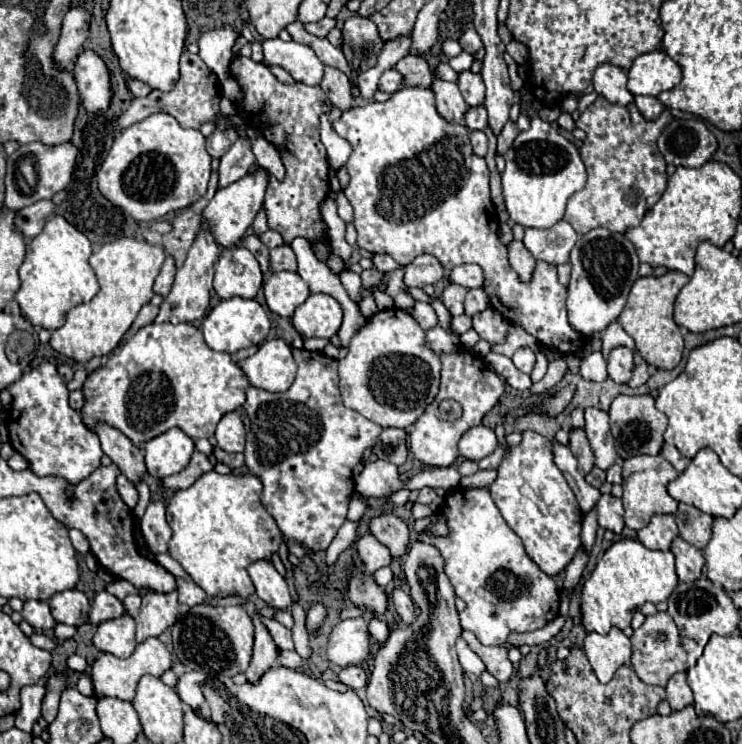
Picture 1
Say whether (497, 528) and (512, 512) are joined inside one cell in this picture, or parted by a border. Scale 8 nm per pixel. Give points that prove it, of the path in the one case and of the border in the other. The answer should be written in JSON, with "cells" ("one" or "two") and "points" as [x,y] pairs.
{"cells":"two","points":[[488,488],[495,505],[499,508],[507,525],[521,537],[525,551],[531,558],[531,561],[536,563],[543,573],[553,577]]}

